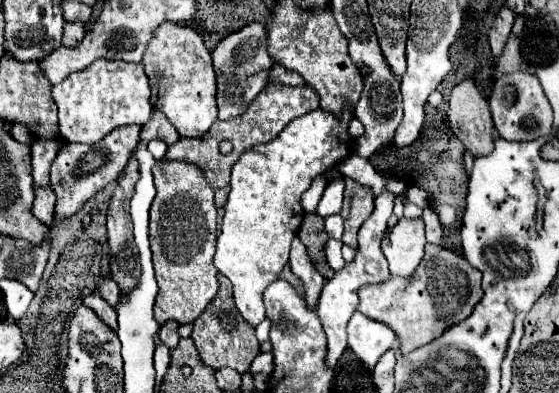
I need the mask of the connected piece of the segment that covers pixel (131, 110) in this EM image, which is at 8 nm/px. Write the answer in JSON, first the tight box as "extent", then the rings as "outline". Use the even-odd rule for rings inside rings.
{"extent":[52,59,180,145],"outline":[[[96,59],[86,69],[76,71],[62,83],[54,85],[52,97],[58,105],[60,135],[70,143],[98,143],[112,131],[112,127],[116,127],[116,119],[136,119],[138,125],[148,121],[140,133],[140,143],[144,145],[148,145],[152,139],[160,139],[166,145],[172,145],[180,139],[172,123],[164,119],[164,111],[152,111],[150,85],[142,63]]]}

